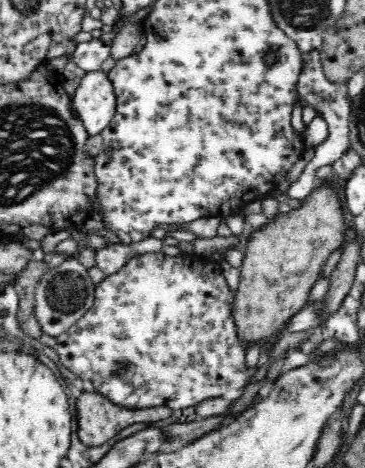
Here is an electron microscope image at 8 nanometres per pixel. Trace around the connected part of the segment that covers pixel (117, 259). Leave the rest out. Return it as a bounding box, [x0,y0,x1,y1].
[95,235,163,275]

